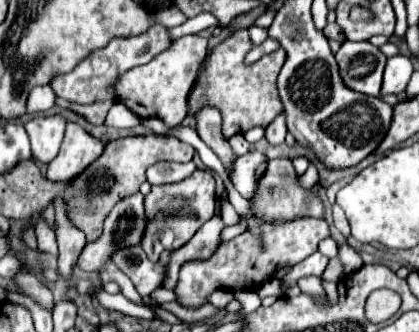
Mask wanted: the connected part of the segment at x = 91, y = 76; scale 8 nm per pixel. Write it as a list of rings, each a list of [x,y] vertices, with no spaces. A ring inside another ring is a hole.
[[[153,25],[147,33],[143,33],[139,37],[115,37],[115,39],[111,39],[111,43],[107,47],[91,53],[91,57],[81,61],[71,73],[53,77],[51,87],[55,89],[55,93],[61,99],[79,103],[79,105],[111,101],[111,99],[115,99],[115,83],[123,73],[127,73],[133,67],[149,63],[157,53],[165,51],[169,45],[171,45],[171,39],[167,35],[167,29],[161,25]]]

